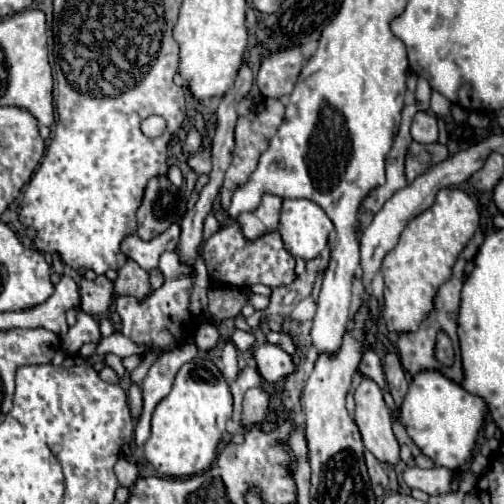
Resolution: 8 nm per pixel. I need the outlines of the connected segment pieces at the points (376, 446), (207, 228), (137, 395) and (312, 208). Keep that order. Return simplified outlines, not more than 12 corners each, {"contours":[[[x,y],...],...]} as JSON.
{"contours":[[[373,379],[355,389],[355,423],[363,445],[399,463],[391,415]],[[211,211],[204,221],[202,243],[216,233],[219,223]],[[137,385],[129,389],[131,417],[141,417],[141,391]],[[283,199],[279,233],[293,257],[325,249],[331,219],[311,199]]]}

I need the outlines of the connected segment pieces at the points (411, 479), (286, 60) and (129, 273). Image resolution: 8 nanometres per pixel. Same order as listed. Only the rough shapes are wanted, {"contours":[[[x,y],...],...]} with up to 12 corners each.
{"contours":[[[407,467],[403,479],[427,495],[451,493],[451,471]],[[299,47],[265,57],[257,75],[263,97],[291,95]],[[129,259],[115,281],[117,295],[143,299],[149,273]]]}

